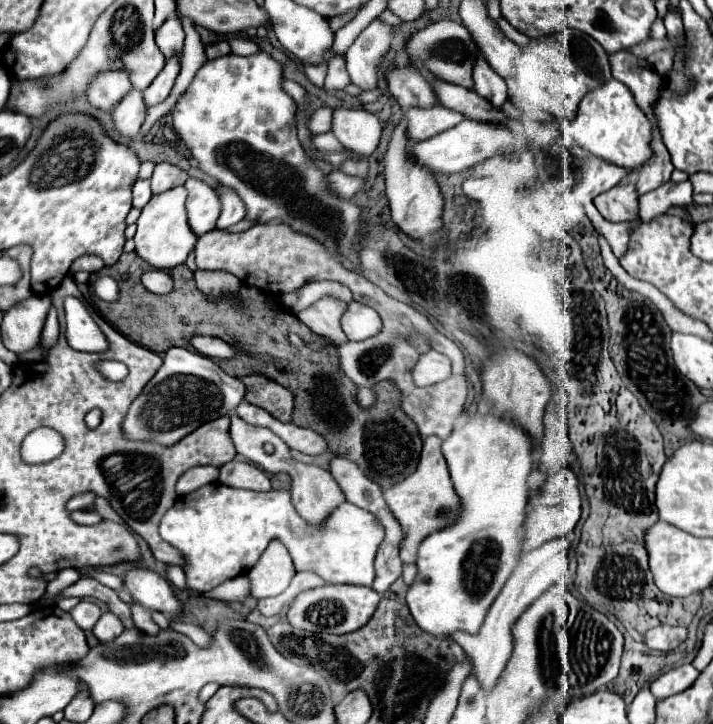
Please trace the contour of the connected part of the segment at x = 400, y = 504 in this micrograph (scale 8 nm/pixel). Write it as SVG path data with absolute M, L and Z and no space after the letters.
M426 437L424 439L424 449L420 455L418 469L408 475L404 481L384 489L384 499L392 511L392 515L398 519L404 531L404 539L400 545L400 559L404 563L416 563L416 553L418 545L434 531L446 529L452 523L456 523L458 515L462 513L462 503L460 497L454 491L454 485L448 475L448 465L444 461L444 455L440 451L442 439L438 437Z

